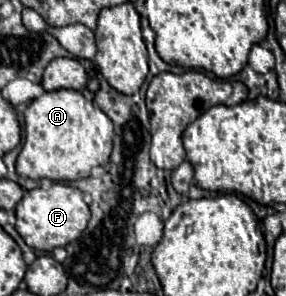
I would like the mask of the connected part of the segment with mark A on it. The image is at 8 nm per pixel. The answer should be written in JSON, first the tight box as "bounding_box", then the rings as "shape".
{"bounding_box":[16,90,112,182],"shape":[[[54,90],[30,102],[24,112],[24,146],[16,160],[22,178],[74,182],[88,178],[94,166],[106,166],[112,152],[112,120],[78,90]]]}

